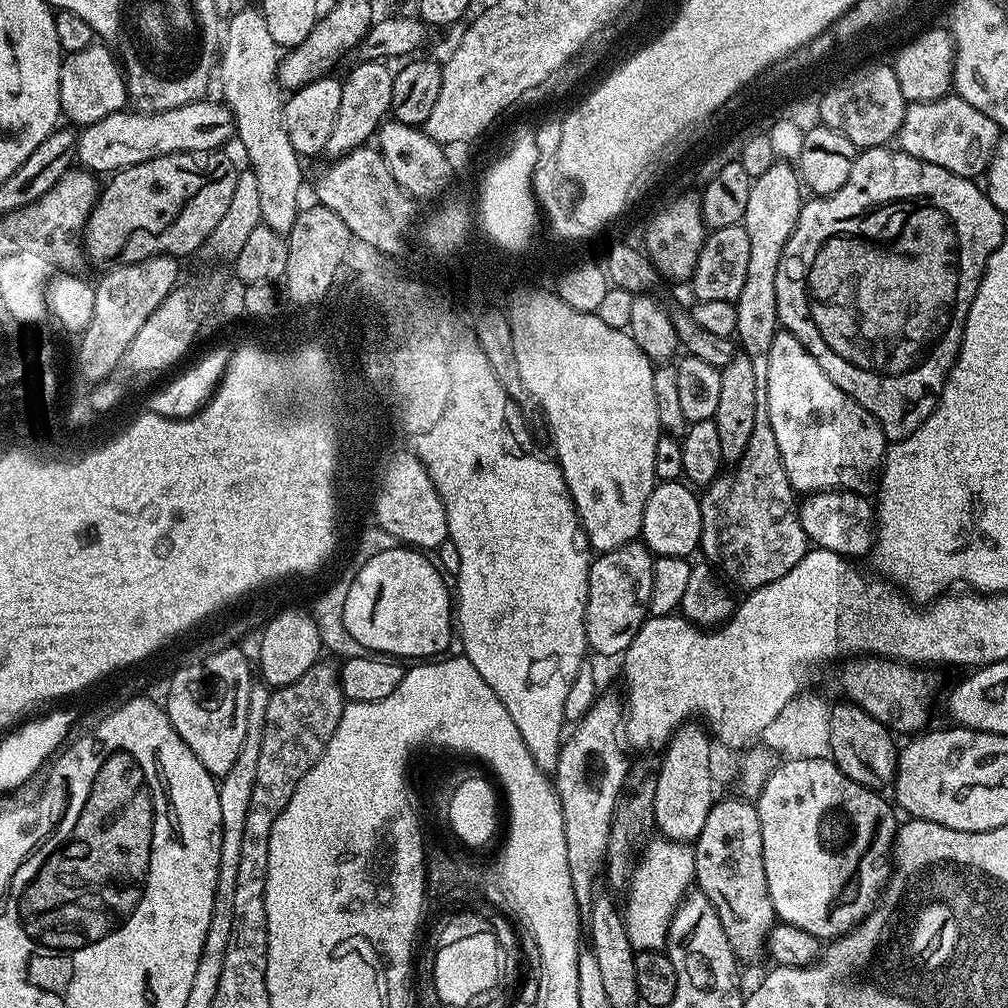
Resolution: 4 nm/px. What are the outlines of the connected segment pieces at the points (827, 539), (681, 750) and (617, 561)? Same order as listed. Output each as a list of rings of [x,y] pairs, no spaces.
[[[813,492],[799,501],[800,525],[815,547],[837,552],[845,558],[867,557],[874,547],[874,504],[858,492]]]
[[[686,722],[665,745],[660,761],[654,797],[655,829],[665,839],[680,843],[695,841],[706,824],[706,815],[715,803],[716,794],[712,790],[712,752],[709,733],[696,722]]]
[[[643,542],[623,544],[609,552],[599,553],[588,565],[588,597],[586,598],[586,638],[589,649],[600,656],[623,657],[634,642],[634,634],[650,613],[650,586],[654,582],[654,556]]]

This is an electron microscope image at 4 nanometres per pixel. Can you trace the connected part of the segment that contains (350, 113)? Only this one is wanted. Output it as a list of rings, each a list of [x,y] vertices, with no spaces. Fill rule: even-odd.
[[[359,61],[343,77],[341,105],[338,106],[337,121],[330,132],[329,141],[324,147],[329,159],[336,159],[363,147],[377,133],[382,121],[391,109],[391,91],[393,90],[393,71],[383,61]]]

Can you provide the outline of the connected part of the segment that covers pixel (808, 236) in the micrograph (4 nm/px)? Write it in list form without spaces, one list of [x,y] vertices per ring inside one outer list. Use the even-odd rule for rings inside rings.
[[[891,147],[866,148],[857,155],[854,170],[850,170],[850,178],[846,178],[846,186],[833,196],[808,198],[800,205],[798,222],[794,226],[794,234],[790,234],[790,242],[786,242],[786,250],[782,254],[782,262],[778,262],[778,278],[776,279],[776,305],[780,315],[779,323],[783,331],[794,334],[802,346],[822,366],[826,378],[838,386],[854,402],[858,402],[882,426],[885,437],[889,441],[905,440],[936,408],[940,391],[944,389],[944,381],[948,371],[954,366],[960,343],[964,337],[964,323],[970,314],[970,306],[974,302],[974,294],[978,294],[980,280],[988,268],[988,259],[998,250],[1002,238],[1006,235],[1004,228],[1005,213],[996,209],[990,202],[987,191],[980,188],[975,179],[950,174],[950,170],[942,170],[942,166],[934,166],[930,162],[922,162],[910,154]]]

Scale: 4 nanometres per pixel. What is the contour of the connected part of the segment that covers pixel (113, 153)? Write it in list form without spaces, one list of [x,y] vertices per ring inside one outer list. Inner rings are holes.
[[[212,98],[196,100],[192,104],[184,104],[180,108],[171,108],[166,112],[144,110],[144,113],[125,110],[106,114],[102,122],[83,125],[76,138],[75,163],[86,172],[93,174],[111,174],[122,168],[138,166],[142,162],[150,162],[154,158],[162,158],[175,152],[214,152],[225,147],[224,143],[234,136],[234,121],[232,111],[223,103],[215,104]]]

